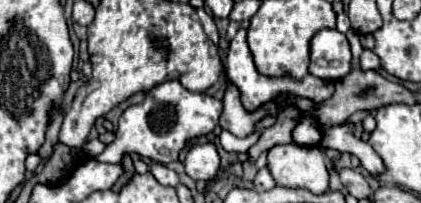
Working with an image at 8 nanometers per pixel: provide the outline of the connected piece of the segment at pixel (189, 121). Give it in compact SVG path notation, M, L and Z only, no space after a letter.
M170 80L162 82L154 90L146 94L146 100L138 106L130 106L124 110L118 122L116 130L116 140L104 148L102 154L96 156L98 162L106 164L118 164L124 154L140 154L142 158L160 162L160 164L170 164L178 160L180 150L186 146L190 138L198 138L204 134L210 134L222 112L222 102L206 96L206 94L194 94L188 92L180 82Z

